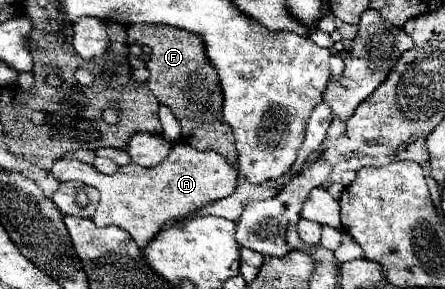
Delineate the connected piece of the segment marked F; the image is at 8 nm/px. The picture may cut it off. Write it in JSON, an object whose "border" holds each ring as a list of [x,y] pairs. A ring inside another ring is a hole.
{"border":[[[131,24],[127,26],[127,36],[151,48],[147,60],[151,76],[147,82],[159,104],[167,106],[181,124],[181,140],[197,150],[215,150],[221,156],[225,156],[229,164],[237,164],[233,132],[229,130],[229,124],[225,124],[221,118],[221,86],[215,68],[209,64],[205,56],[203,42],[191,32],[171,28],[165,24]]]}

